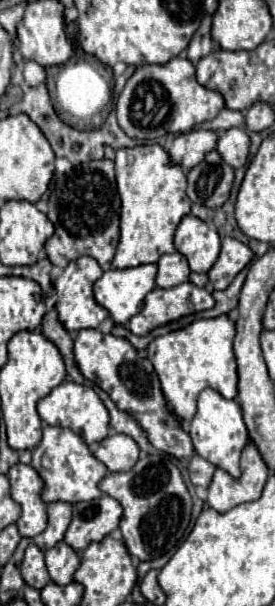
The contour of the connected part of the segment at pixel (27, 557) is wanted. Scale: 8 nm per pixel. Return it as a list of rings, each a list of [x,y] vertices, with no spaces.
[[[34,542],[28,544],[20,570],[22,570],[24,582],[28,586],[32,586],[32,588],[42,590],[50,582],[48,570],[46,570],[46,562],[44,562],[44,552]]]

